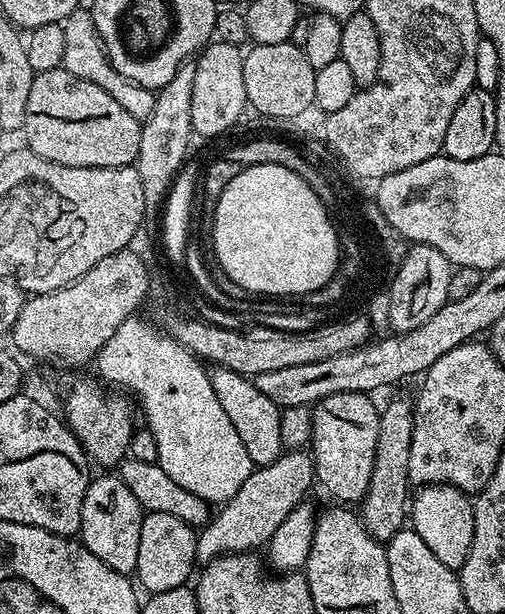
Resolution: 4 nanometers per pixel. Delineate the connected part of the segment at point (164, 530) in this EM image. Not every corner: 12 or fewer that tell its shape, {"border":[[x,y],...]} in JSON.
{"border":[[145,512],[135,580],[146,593],[188,585],[197,532]]}

